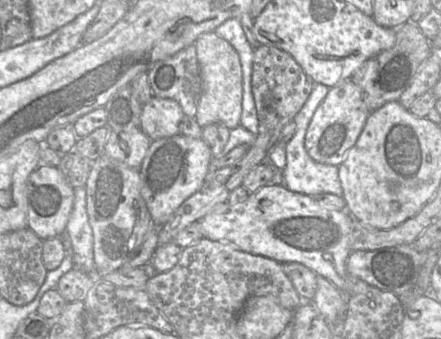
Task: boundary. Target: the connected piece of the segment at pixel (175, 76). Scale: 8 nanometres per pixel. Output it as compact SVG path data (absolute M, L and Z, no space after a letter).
M194 44L157 61L147 72L153 96L177 101L186 116L195 118L202 80Z

